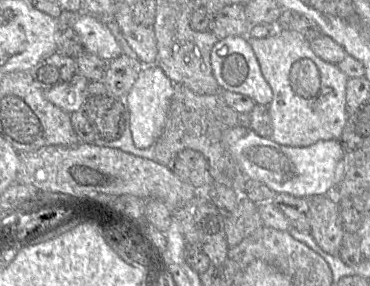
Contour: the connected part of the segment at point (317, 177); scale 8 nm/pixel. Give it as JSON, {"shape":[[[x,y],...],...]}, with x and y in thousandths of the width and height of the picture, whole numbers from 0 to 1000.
{"shape":[[[641,437],[603,469],[603,503],[659,608],[662,629],[692,629],[743,675],[773,675],[835,696],[881,682],[908,657],[908,591],[935,521],[916,490],[870,490],[830,514],[781,514],[692,469],[678,448]]]}

